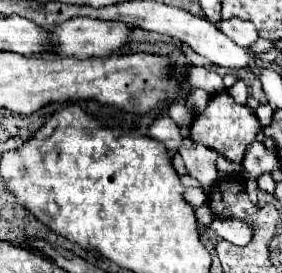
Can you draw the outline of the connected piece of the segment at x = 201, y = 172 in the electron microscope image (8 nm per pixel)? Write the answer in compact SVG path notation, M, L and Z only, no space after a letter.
M184 131L184 141L180 146L180 156L188 168L188 174L194 176L196 180L200 180L200 184L212 184L218 178L218 168L216 168L216 160L218 160L218 152L194 142L190 136L190 131Z

